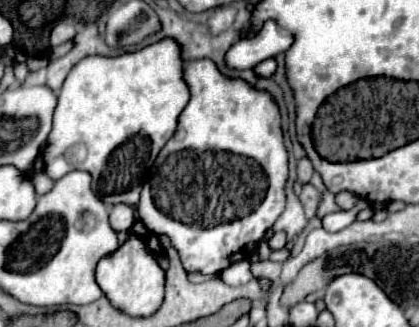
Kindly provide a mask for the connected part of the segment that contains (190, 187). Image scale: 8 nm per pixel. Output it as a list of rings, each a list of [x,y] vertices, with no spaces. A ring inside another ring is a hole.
[[[207,59],[189,61],[183,67],[183,79],[191,99],[179,115],[175,135],[167,141],[155,161],[157,177],[151,177],[141,191],[137,217],[151,233],[167,235],[171,239],[189,273],[201,271],[205,275],[217,275],[231,263],[247,259],[265,237],[265,231],[283,213],[287,151],[283,145],[279,109],[267,91],[257,91],[243,79],[225,79],[215,63]],[[179,151],[225,151],[255,159],[255,201],[245,201],[245,205],[241,201],[241,217],[229,225],[219,225],[223,223],[223,215],[215,211],[219,205],[211,205],[215,195],[199,195],[199,169],[197,165],[187,167],[185,159],[183,165],[177,167],[171,155]]]

